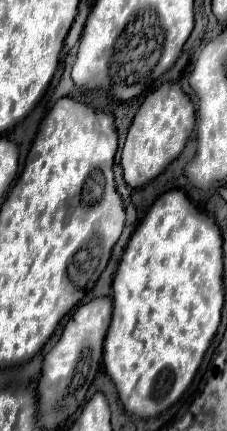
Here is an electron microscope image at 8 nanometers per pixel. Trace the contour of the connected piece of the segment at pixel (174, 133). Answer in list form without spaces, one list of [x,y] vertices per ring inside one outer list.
[[[162,83],[154,89],[136,111],[122,147],[120,165],[124,169],[124,181],[136,189],[158,177],[182,153],[194,129],[194,121],[194,105],[178,83]]]

